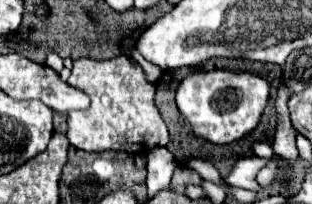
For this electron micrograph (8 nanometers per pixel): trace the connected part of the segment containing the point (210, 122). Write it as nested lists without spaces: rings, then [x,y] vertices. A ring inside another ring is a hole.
[[[212,70],[212,72],[194,72],[186,76],[176,90],[176,104],[182,116],[192,124],[196,136],[210,140],[212,144],[232,144],[242,136],[250,134],[262,116],[262,110],[270,97],[270,86],[262,76],[250,72],[228,72],[228,70]],[[232,90],[232,100],[216,100],[218,94]]]

